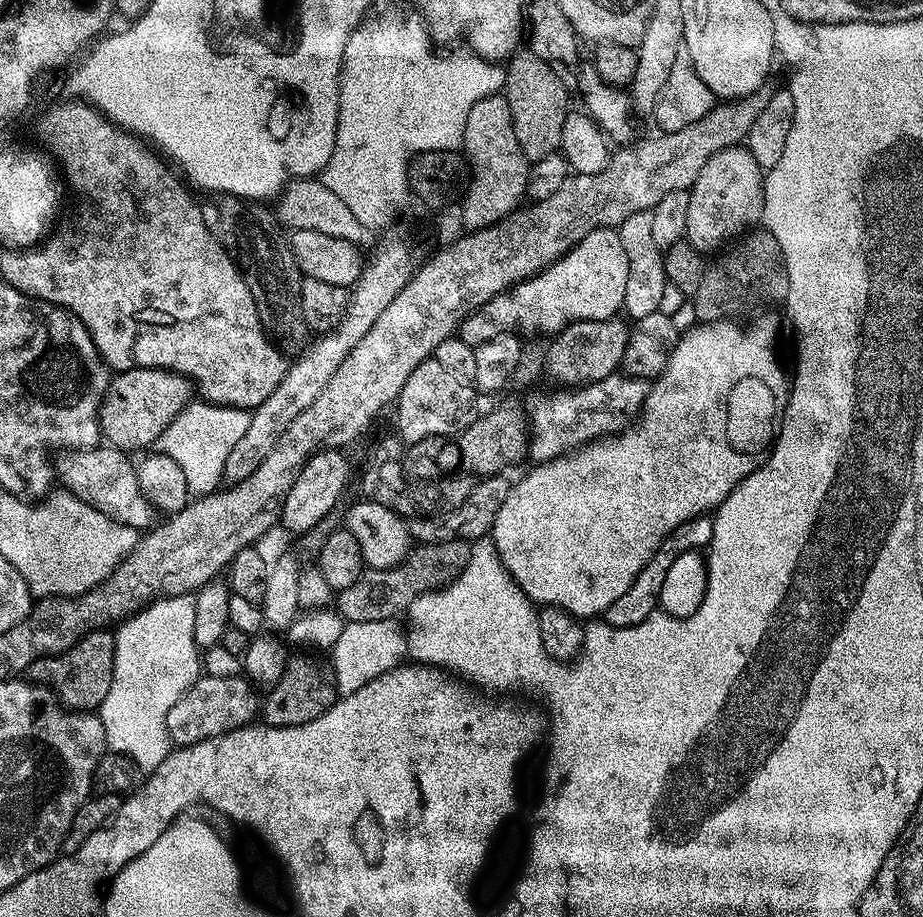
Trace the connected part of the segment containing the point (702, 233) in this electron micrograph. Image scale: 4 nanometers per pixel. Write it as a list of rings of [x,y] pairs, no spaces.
[[[747,147],[718,150],[706,166],[702,166],[702,174],[698,174],[688,192],[690,210],[686,214],[686,239],[698,251],[712,254],[735,241],[745,230],[759,225],[764,214],[765,175],[765,169],[754,162],[754,154],[750,154]]]

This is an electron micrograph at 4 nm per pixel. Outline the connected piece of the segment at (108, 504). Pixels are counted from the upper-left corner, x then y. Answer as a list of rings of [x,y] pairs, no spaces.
[[[111,446],[94,448],[65,448],[54,460],[54,476],[60,480],[67,491],[74,493],[86,506],[94,506],[94,510],[102,510],[106,518],[114,522],[122,522],[137,530],[153,527],[154,509],[152,503],[142,494],[142,486],[138,486],[136,464],[129,453]]]

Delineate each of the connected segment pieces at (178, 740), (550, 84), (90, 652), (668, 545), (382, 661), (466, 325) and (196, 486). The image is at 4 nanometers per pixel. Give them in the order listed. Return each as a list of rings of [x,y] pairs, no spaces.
[[[201,675],[200,679],[170,706],[170,714],[166,714],[168,739],[173,745],[183,746],[197,744],[210,736],[220,736],[235,728],[253,723],[258,716],[258,700],[252,680],[239,676],[208,676]]]
[[[520,50],[507,61],[504,74],[504,90],[502,95],[508,99],[514,138],[518,138],[518,146],[522,146],[522,154],[528,161],[541,160],[547,156],[557,155],[561,151],[562,126],[570,114],[568,108],[568,88],[565,77],[560,76],[542,58],[538,58],[531,50]]]
[[[108,630],[87,632],[74,647],[67,648],[57,656],[43,656],[41,660],[35,660],[27,670],[27,679],[47,688],[63,707],[73,712],[99,709],[110,690],[118,647],[118,641],[110,633]]]
[[[711,515],[695,516],[682,522],[682,526],[675,528],[664,539],[662,546],[658,546],[658,550],[652,555],[650,562],[646,562],[646,566],[638,574],[638,578],[634,578],[630,590],[626,590],[626,594],[622,594],[615,602],[610,602],[610,606],[606,606],[606,610],[602,614],[603,623],[614,626],[617,630],[622,630],[626,626],[643,624],[647,616],[651,616],[657,611],[662,594],[662,582],[666,582],[666,574],[670,574],[670,566],[674,566],[674,558],[693,550],[707,549],[711,543]]]
[[[396,618],[378,622],[347,622],[338,642],[330,649],[330,655],[332,673],[336,675],[337,693],[350,696],[354,690],[362,690],[366,682],[374,682],[382,674],[405,663],[408,656],[408,633]]]
[[[599,228],[586,234],[582,242],[575,244],[562,259],[553,262],[537,276],[512,285],[502,294],[490,298],[490,302],[486,302],[481,308],[475,308],[460,324],[458,335],[462,342],[476,349],[490,342],[490,338],[498,338],[498,334],[519,334],[524,338],[527,336],[551,338],[579,320],[611,320],[624,307],[626,278],[629,274],[630,266],[626,262],[626,249],[622,246],[619,231],[616,228]]]
[[[190,402],[176,415],[174,422],[162,430],[157,438],[155,451],[164,452],[178,466],[182,466],[182,474],[186,474],[186,486],[193,497],[208,496],[221,487],[226,458],[230,458],[230,450],[246,434],[246,426],[250,426],[251,411],[242,408],[224,408],[220,404],[207,402]]]

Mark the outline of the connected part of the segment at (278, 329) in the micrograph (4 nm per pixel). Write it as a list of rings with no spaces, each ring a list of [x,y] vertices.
[[[229,194],[223,199],[218,239],[236,261],[246,286],[250,286],[250,294],[254,294],[260,325],[285,353],[303,353],[310,340],[310,329],[302,314],[302,273],[284,224],[277,219],[277,213],[271,207],[264,208],[268,206],[263,203]]]

